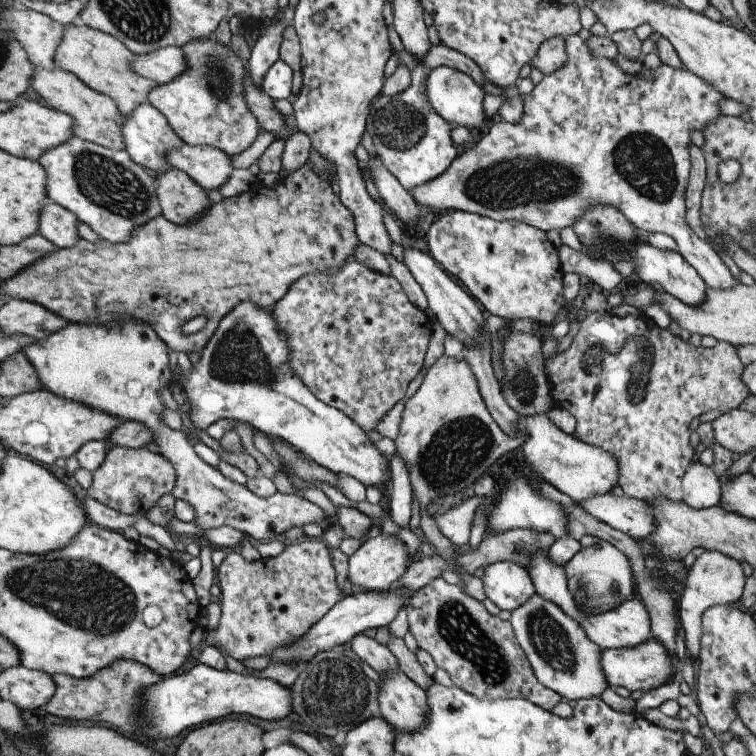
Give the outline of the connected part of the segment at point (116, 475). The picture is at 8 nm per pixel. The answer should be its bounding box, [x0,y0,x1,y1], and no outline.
[87,446,176,515]

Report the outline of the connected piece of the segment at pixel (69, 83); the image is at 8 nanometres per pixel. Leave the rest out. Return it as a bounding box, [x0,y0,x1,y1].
[30,66,126,151]

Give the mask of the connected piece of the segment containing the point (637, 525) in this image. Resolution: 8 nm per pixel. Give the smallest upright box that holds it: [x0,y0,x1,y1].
[579,492,654,540]

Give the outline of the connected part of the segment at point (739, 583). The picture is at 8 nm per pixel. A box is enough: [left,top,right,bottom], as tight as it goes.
[677,551,745,660]

